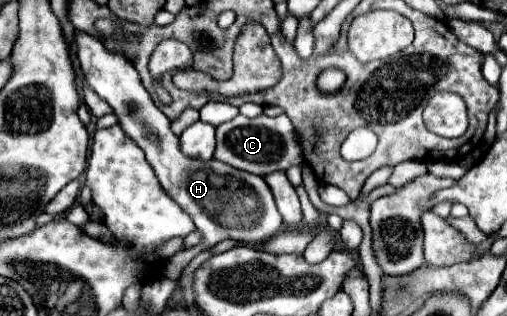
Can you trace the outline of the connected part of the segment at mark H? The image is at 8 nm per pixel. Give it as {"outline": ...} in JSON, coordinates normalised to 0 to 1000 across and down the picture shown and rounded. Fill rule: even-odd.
{"outline":[[[148,101],[144,133],[176,272],[227,348],[239,405],[286,481],[290,513],[302,525],[321,601],[381,690],[389,728],[400,747],[396,772],[337,810],[325,835],[321,873],[349,886],[393,797],[436,759],[467,759],[475,772],[515,778],[554,734],[554,684],[542,658],[538,614],[515,557],[464,538],[460,525],[448,525],[432,506],[396,513],[369,500],[353,475],[353,437],[337,418],[337,380],[302,329],[262,203],[239,171],[211,165],[191,120],[168,101]]]}

